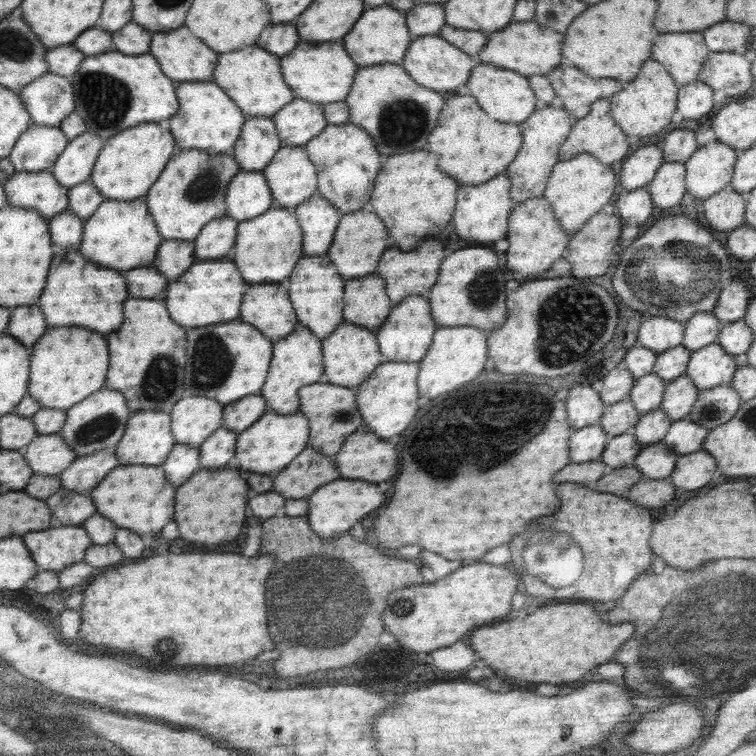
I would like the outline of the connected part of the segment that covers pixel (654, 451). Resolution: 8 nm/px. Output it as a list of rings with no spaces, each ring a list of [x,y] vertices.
[[[663,442],[643,446],[636,455],[632,466],[636,467],[646,479],[668,479],[668,474],[676,466],[676,454]]]

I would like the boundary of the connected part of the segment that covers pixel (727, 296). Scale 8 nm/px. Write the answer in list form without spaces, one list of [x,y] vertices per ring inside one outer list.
[[[730,282],[723,286],[712,314],[723,324],[740,320],[753,298],[745,282]]]

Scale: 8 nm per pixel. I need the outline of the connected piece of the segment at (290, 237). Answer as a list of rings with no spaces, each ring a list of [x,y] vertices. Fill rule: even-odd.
[[[269,209],[265,214],[239,222],[235,240],[234,264],[242,279],[250,284],[274,284],[291,275],[296,263],[305,257],[303,232],[294,213],[284,209]]]

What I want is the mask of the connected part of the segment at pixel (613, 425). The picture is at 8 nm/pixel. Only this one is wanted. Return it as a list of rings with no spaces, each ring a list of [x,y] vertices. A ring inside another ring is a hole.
[[[628,399],[612,405],[605,405],[603,415],[597,424],[611,438],[631,432],[637,425],[641,415],[641,412],[636,410],[634,403]]]

